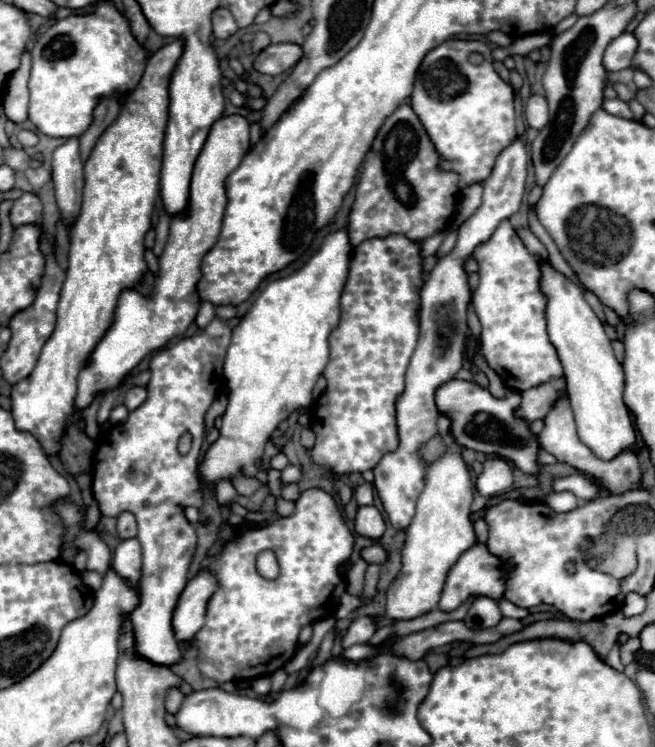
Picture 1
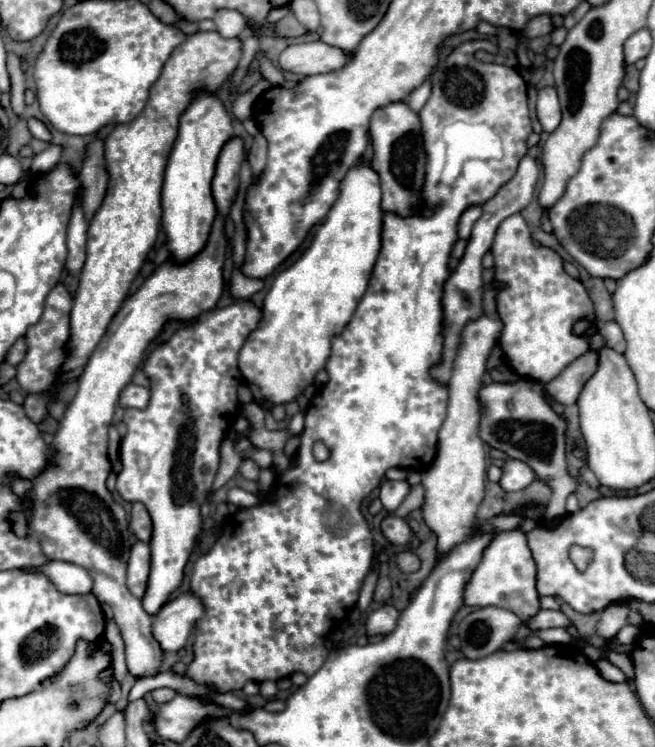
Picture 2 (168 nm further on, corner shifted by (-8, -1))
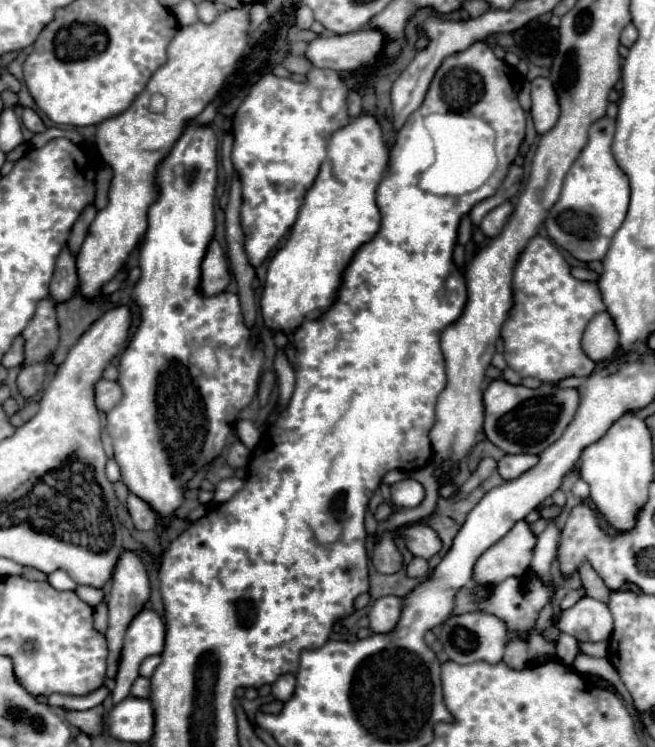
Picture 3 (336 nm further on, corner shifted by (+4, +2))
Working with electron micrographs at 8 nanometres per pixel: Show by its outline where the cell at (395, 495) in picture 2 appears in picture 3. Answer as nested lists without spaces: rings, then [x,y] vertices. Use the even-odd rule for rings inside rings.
[[[408,478],[408,480],[400,480],[396,484],[390,486],[390,494],[392,494],[392,502],[396,506],[402,506],[402,508],[412,508],[416,504],[422,502],[424,498],[424,488],[422,484],[418,484],[416,480]]]

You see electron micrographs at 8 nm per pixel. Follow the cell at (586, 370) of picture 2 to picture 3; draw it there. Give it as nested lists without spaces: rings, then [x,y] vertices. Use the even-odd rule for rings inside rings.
[[[608,312],[596,314],[584,330],[584,338],[582,338],[584,352],[588,354],[590,360],[598,362],[608,358],[616,350],[616,344],[618,344],[618,336]]]

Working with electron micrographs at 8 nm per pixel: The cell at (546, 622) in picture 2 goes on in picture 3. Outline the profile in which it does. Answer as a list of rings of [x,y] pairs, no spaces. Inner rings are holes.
[[[580,598],[572,608],[558,614],[554,626],[576,640],[608,640],[612,634],[612,614],[606,604],[594,598]]]

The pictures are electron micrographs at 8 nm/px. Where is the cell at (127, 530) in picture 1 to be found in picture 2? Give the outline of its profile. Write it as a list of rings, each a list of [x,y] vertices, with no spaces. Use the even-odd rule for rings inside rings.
[[[134,503],[134,507],[132,507],[130,529],[132,529],[132,533],[134,533],[140,541],[150,543],[150,537],[152,537],[152,519],[150,519],[150,515],[148,515],[148,509],[146,509],[142,503]]]

